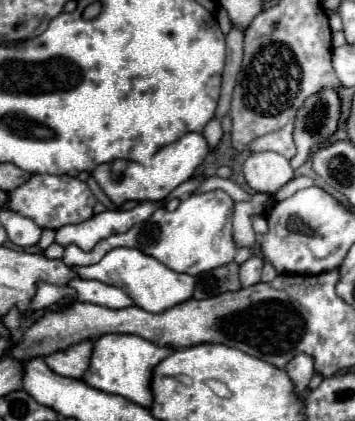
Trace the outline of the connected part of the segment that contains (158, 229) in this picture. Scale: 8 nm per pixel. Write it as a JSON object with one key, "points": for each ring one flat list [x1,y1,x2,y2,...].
{"points":[[212,190,206,194,192,194,180,202,174,212,166,208,158,208,148,220,132,226,132,230,124,234,114,234,104,242,98,242,94,250,82,252,76,246,68,246,62,262,66,266,92,266,102,260,102,256,114,248,138,248,144,254,152,254,164,266,174,272,186,272,190,276,198,276,202,272,214,270,218,266,230,264,236,256,236,244,232,240,232,212,234,202,222,190]]}

